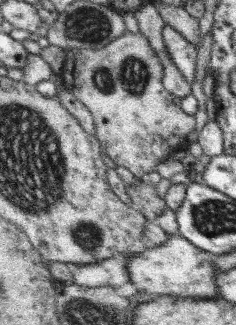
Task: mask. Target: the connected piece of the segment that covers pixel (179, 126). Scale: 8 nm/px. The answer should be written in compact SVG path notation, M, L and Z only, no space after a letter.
M127 31L102 49L69 48L65 52L66 59L60 75L63 83L91 113L103 152L113 162L127 168L136 179L143 179L173 152L185 148L187 135L195 131L195 118L175 105L175 96L164 86L165 67L143 33Z

